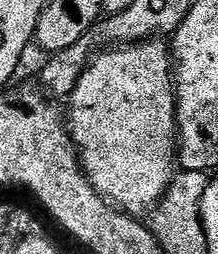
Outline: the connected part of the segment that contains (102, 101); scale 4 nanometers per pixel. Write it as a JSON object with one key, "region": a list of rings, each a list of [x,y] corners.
{"region":[[[163,40],[149,42],[136,42],[129,46],[108,49],[91,59],[87,70],[77,80],[75,91],[69,95],[71,102],[71,114],[69,110],[69,129],[71,138],[75,142],[75,149],[79,152],[79,160],[83,173],[95,186],[95,191],[110,200],[116,207],[122,208],[132,216],[142,215],[142,210],[150,211],[162,198],[171,179],[177,173],[177,127],[175,125],[175,79],[173,77],[173,54]]]}

